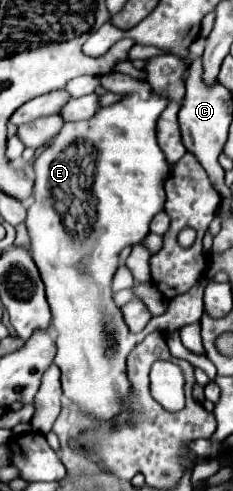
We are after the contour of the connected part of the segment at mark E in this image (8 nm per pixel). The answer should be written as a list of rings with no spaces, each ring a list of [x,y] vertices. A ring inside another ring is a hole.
[[[123,73],[103,75],[101,85],[105,91],[121,95],[121,101],[97,109],[91,119],[65,123],[51,145],[35,159],[35,201],[27,211],[25,225],[31,237],[31,253],[37,261],[53,313],[53,327],[57,331],[55,365],[61,369],[63,393],[79,411],[93,415],[97,421],[107,421],[123,409],[121,397],[129,393],[129,381],[125,377],[125,359],[129,351],[155,329],[169,333],[185,323],[197,323],[203,311],[205,287],[203,281],[197,281],[187,293],[171,299],[173,307],[161,316],[153,316],[146,326],[146,333],[133,335],[125,329],[121,311],[111,301],[111,277],[119,267],[119,251],[127,245],[137,245],[147,237],[151,219],[163,211],[163,183],[171,173],[171,165],[157,145],[155,125],[169,101],[165,93],[153,93],[149,83],[131,79]]]

